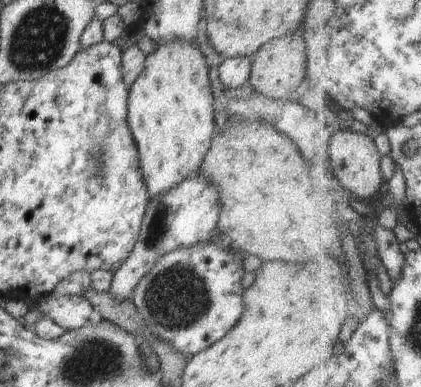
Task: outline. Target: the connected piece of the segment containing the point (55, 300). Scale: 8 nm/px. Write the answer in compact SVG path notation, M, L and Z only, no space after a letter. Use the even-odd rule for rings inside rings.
M83 295L50 296L48 299L40 303L38 309L62 328L72 331L90 322L94 309Z

